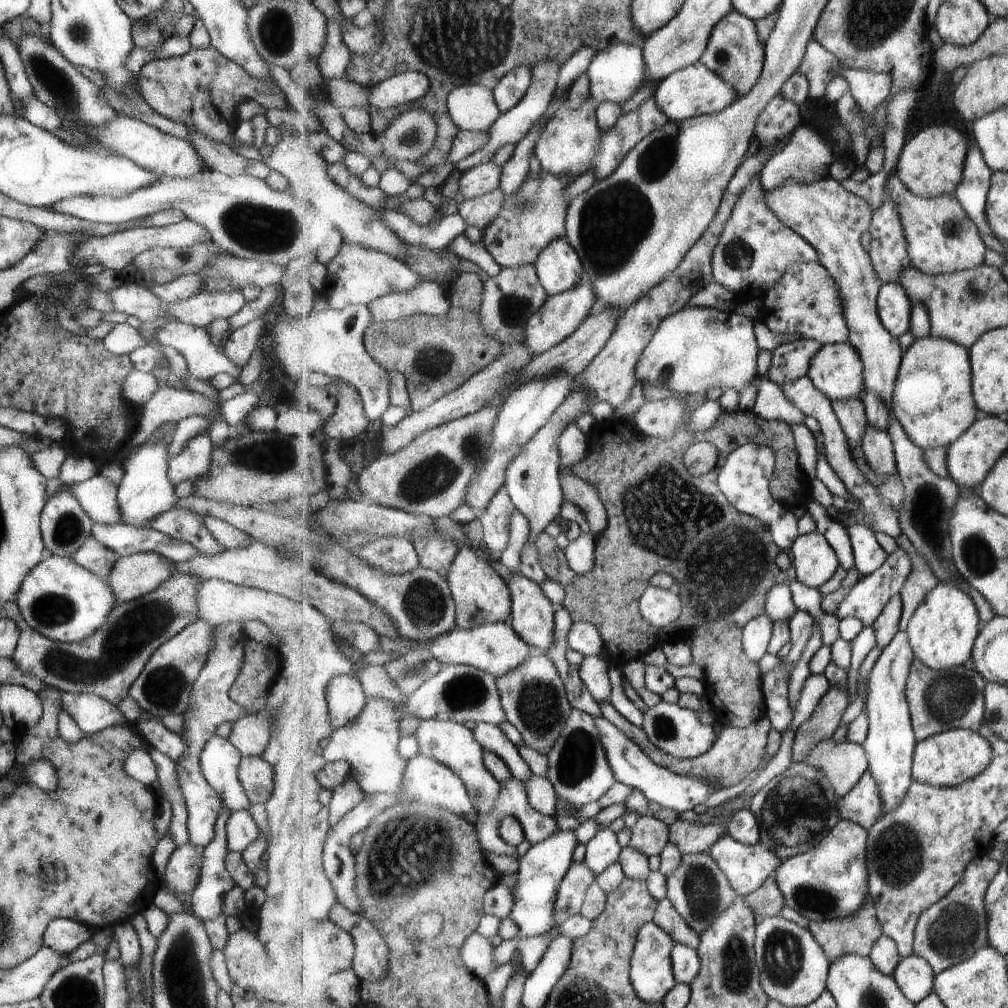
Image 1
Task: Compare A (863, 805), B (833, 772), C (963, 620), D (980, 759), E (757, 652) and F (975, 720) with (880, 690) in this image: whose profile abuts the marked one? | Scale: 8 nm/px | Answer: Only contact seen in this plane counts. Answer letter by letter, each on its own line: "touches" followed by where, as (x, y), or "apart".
A: touches (879, 789)
B: touches (867, 756)
C: touches (911, 644)
D: touches (912, 762)
E: apart
F: touches (908, 702)

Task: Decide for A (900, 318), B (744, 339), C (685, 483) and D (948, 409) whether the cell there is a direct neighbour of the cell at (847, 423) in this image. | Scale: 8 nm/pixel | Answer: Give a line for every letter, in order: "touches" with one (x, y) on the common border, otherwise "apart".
A: apart
B: apart
C: apart
D: apart

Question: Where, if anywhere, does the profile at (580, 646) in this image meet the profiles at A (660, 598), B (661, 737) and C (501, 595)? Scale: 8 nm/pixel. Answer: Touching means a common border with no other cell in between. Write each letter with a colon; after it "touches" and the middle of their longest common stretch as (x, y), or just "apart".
A: apart
B: apart
C: apart

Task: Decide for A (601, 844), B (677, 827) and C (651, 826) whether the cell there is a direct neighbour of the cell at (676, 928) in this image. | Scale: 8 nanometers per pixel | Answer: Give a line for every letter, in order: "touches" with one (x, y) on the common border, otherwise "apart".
A: apart
B: apart
C: apart

